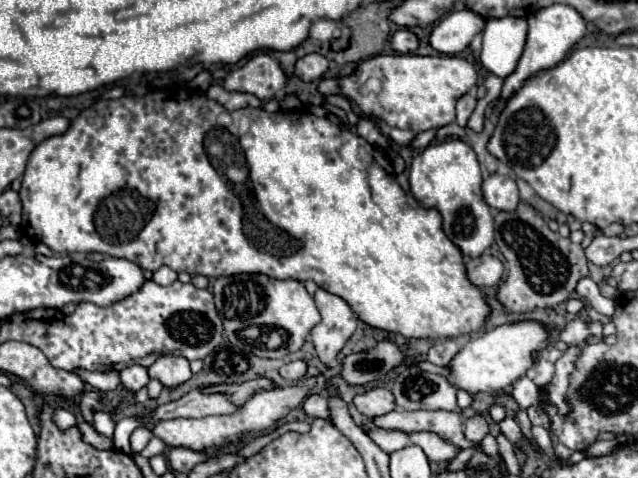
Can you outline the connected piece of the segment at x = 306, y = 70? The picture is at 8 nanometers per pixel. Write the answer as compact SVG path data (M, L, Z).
M306 55L302 59L298 59L294 73L302 79L302 81L318 81L324 77L324 73L328 71L328 59L322 55Z

